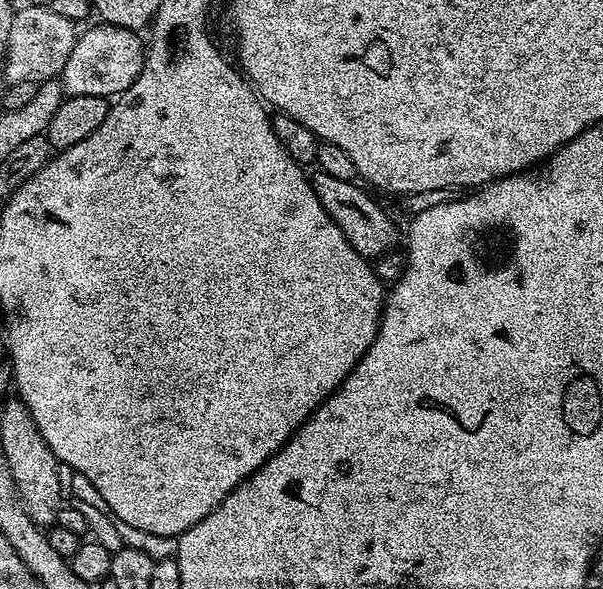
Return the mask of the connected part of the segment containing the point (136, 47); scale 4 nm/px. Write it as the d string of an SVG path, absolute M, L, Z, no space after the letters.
M98 22L95 28L79 35L72 46L72 54L68 54L68 62L64 62L61 74L62 91L66 96L80 94L96 94L107 98L122 95L132 82L142 73L142 65L146 63L144 40L132 29Z

